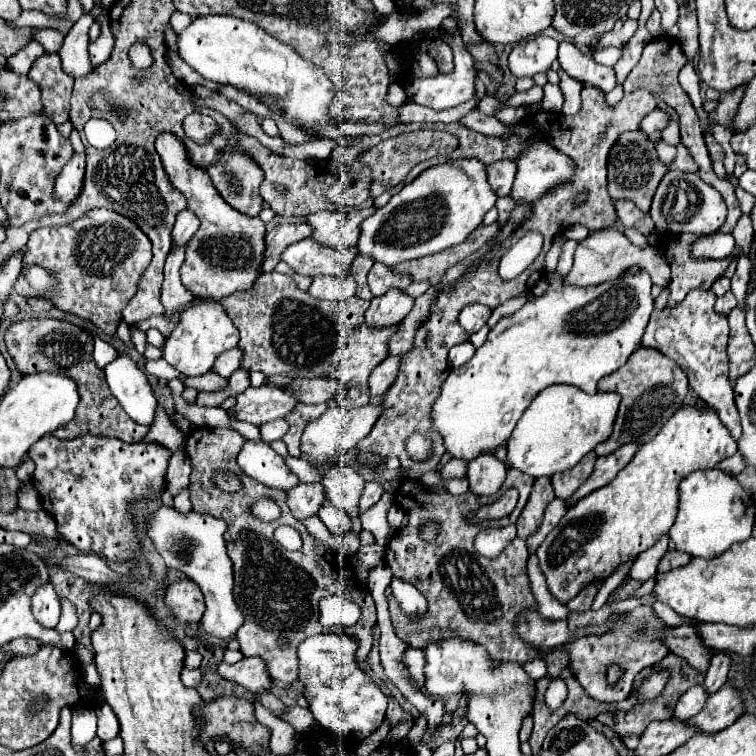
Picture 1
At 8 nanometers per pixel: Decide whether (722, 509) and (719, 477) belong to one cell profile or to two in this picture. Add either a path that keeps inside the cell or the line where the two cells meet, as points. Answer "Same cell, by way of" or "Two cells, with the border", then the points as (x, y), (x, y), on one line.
Same cell, by way of (720, 493)

